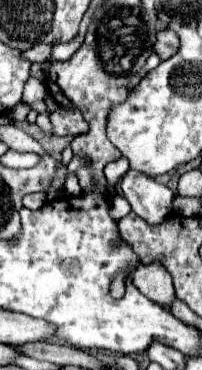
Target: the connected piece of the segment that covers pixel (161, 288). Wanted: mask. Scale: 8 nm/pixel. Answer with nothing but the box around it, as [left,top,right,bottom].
[134,264,174,308]

